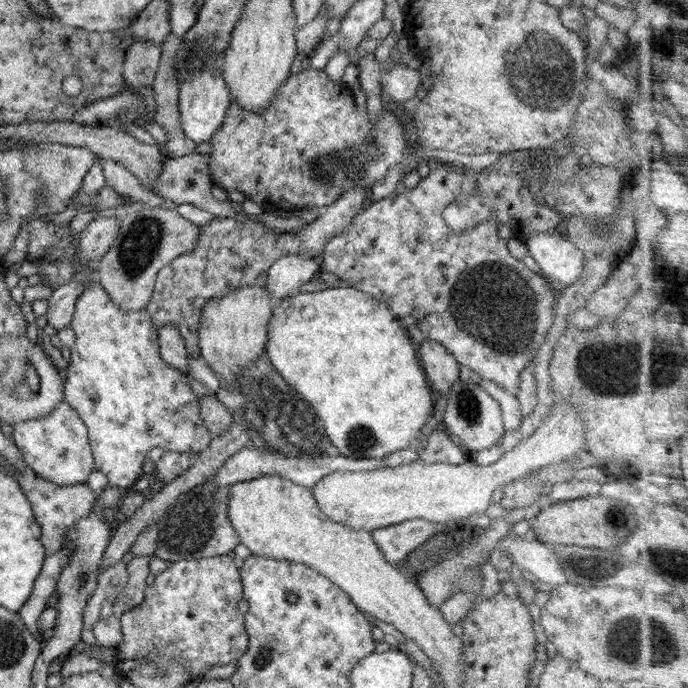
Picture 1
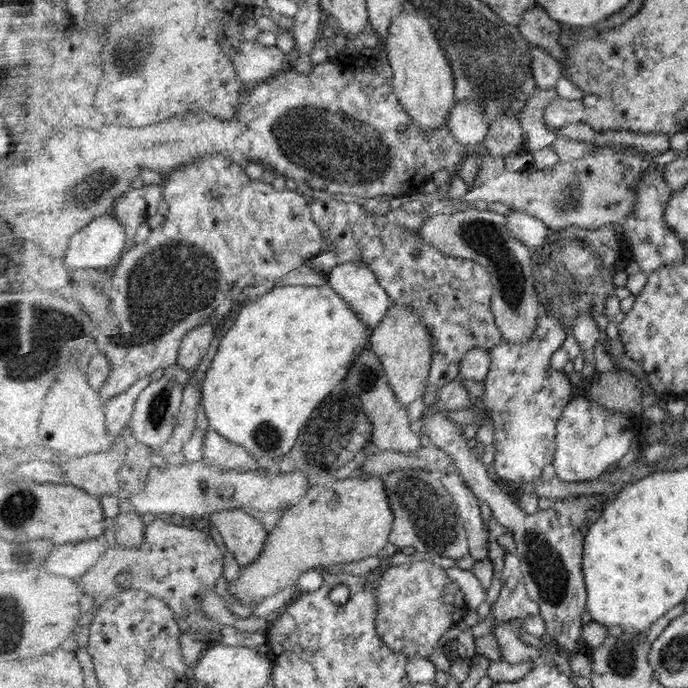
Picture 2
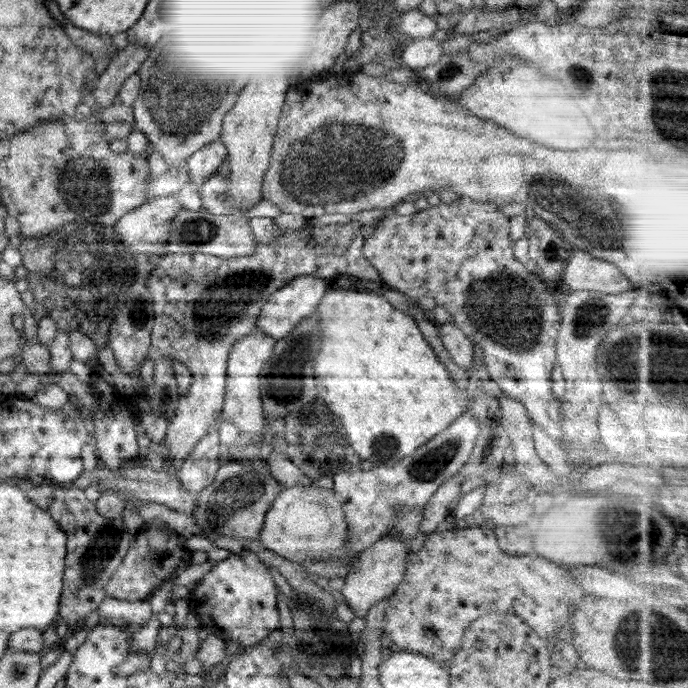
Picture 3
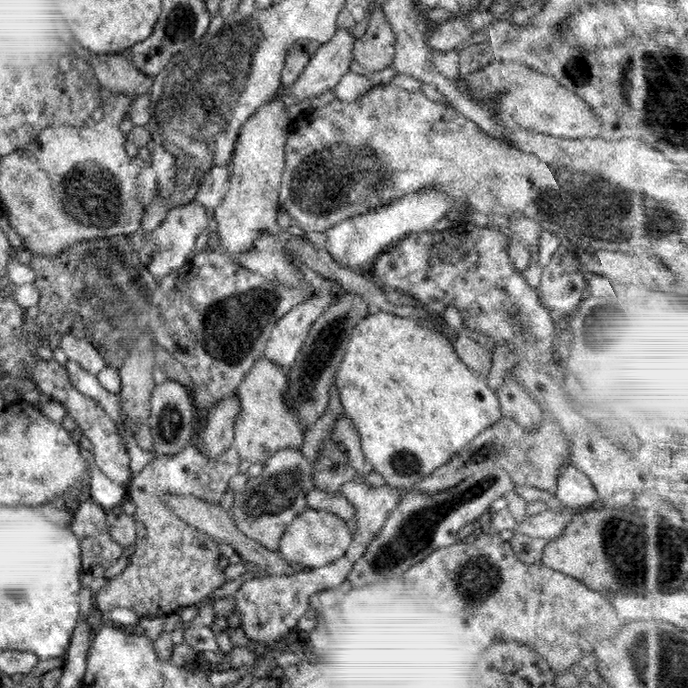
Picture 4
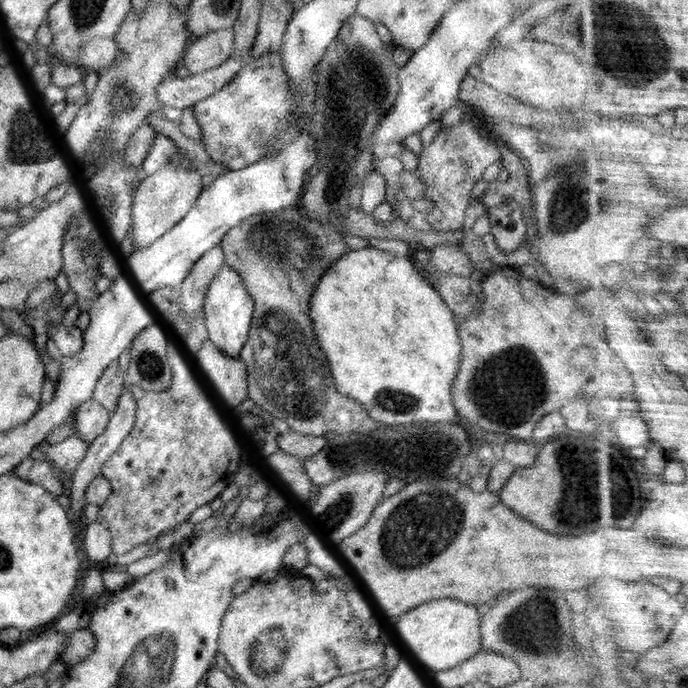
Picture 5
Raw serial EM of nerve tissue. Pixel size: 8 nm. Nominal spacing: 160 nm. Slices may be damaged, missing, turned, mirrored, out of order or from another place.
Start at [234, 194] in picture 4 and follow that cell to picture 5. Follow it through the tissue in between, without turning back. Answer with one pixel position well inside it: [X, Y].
[163, 199]

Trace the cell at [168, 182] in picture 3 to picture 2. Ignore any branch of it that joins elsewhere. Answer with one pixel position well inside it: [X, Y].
[505, 137]

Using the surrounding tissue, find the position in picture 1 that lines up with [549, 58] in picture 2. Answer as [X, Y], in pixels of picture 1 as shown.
[131, 66]

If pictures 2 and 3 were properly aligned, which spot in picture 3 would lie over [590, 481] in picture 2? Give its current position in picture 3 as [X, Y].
[49, 475]

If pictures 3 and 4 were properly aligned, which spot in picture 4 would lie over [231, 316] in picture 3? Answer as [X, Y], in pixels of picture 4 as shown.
[239, 329]

